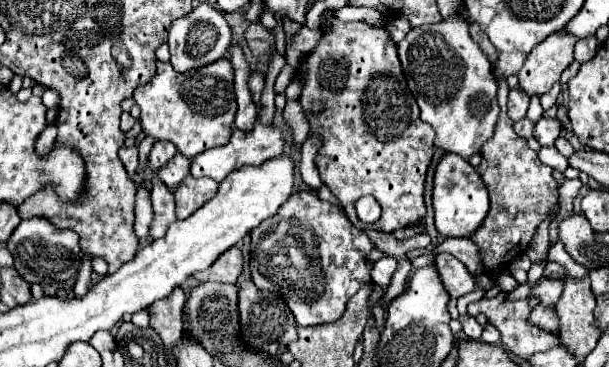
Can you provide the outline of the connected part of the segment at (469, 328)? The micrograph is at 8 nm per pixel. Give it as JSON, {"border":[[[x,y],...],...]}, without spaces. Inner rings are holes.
{"border":[[[471,314],[459,316],[459,322],[461,322],[461,326],[463,326],[463,332],[465,332],[465,336],[469,336],[469,338],[475,338],[475,340],[479,340],[479,338],[481,338],[483,326],[477,322],[477,318],[475,318],[475,316],[471,316]]]}

